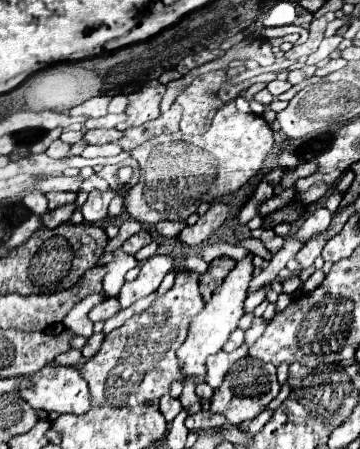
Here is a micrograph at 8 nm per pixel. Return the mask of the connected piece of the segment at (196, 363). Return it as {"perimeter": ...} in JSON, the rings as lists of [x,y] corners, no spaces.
{"perimeter":[[[248,252],[242,260],[238,260],[238,264],[234,266],[234,270],[226,276],[226,280],[214,290],[214,296],[204,304],[202,312],[198,316],[194,316],[194,320],[190,320],[190,328],[188,328],[188,336],[184,340],[184,344],[178,348],[176,356],[184,362],[184,376],[196,376],[196,384],[204,382],[204,374],[206,374],[206,358],[210,354],[216,354],[222,350],[224,342],[228,340],[230,332],[236,330],[238,320],[244,316],[244,298],[248,294],[248,284],[252,280],[252,258],[254,252]]]}

